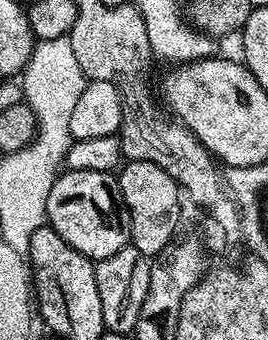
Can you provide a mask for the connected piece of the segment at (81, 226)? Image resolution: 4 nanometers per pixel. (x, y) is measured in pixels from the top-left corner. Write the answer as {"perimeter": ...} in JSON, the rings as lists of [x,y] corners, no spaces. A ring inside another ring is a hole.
{"perimeter":[[[71,169],[58,173],[47,196],[45,217],[56,234],[63,236],[75,252],[90,260],[115,256],[115,252],[130,245],[129,213],[127,204],[123,204],[116,173]]]}

